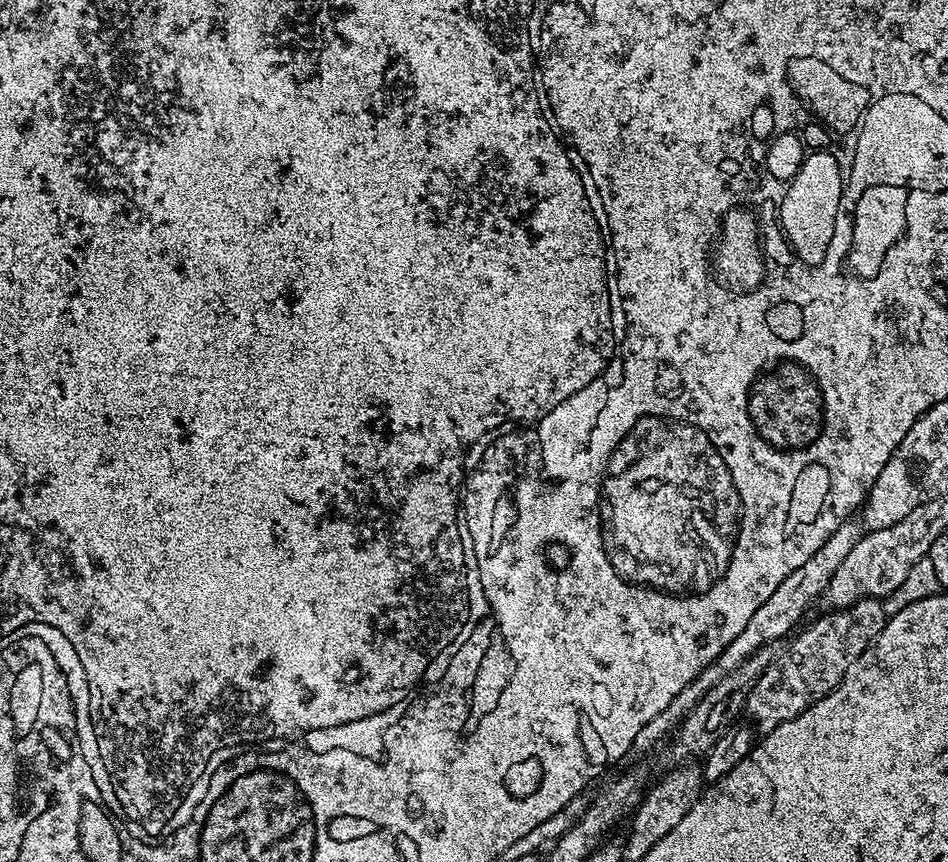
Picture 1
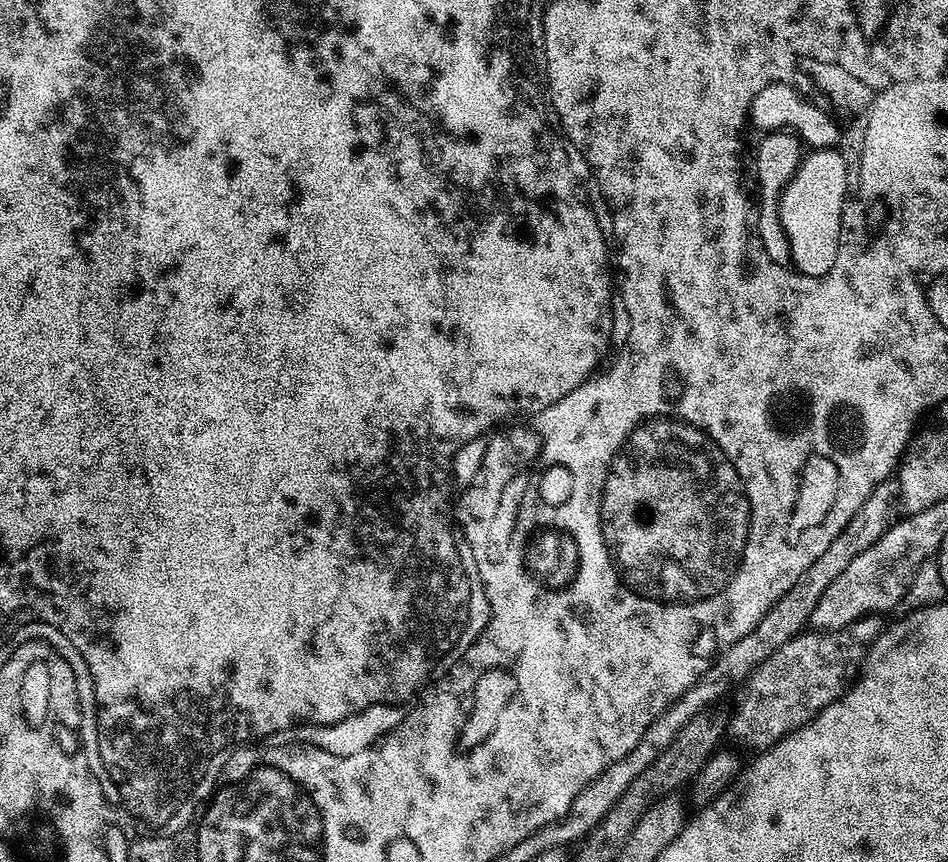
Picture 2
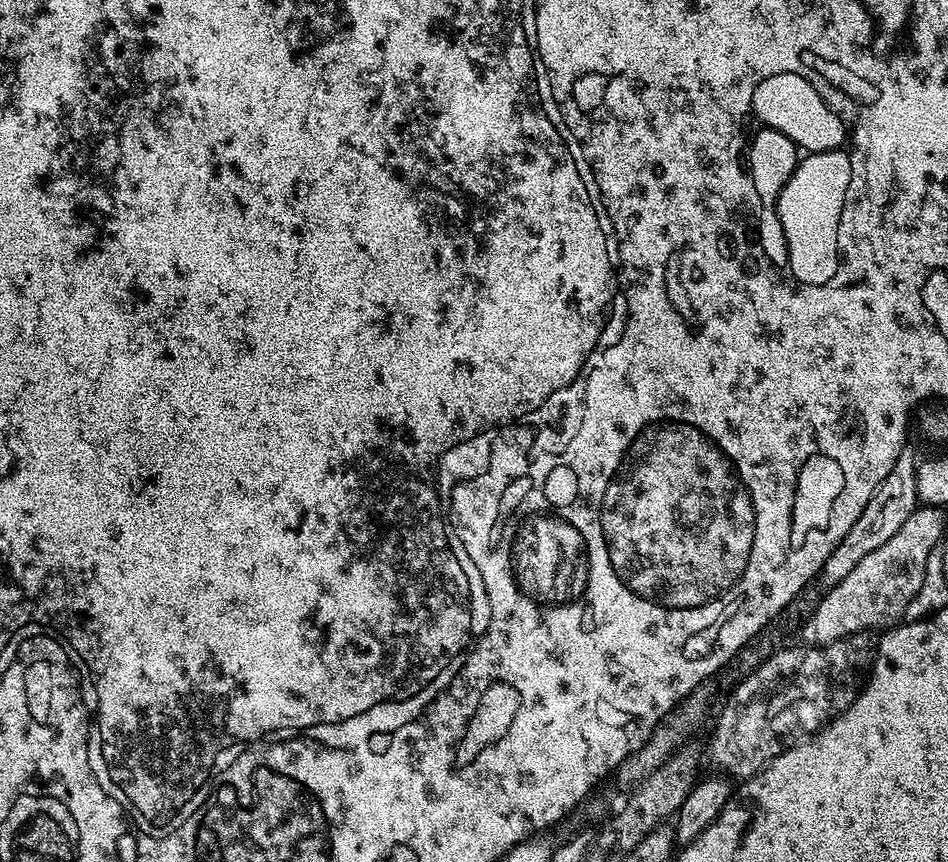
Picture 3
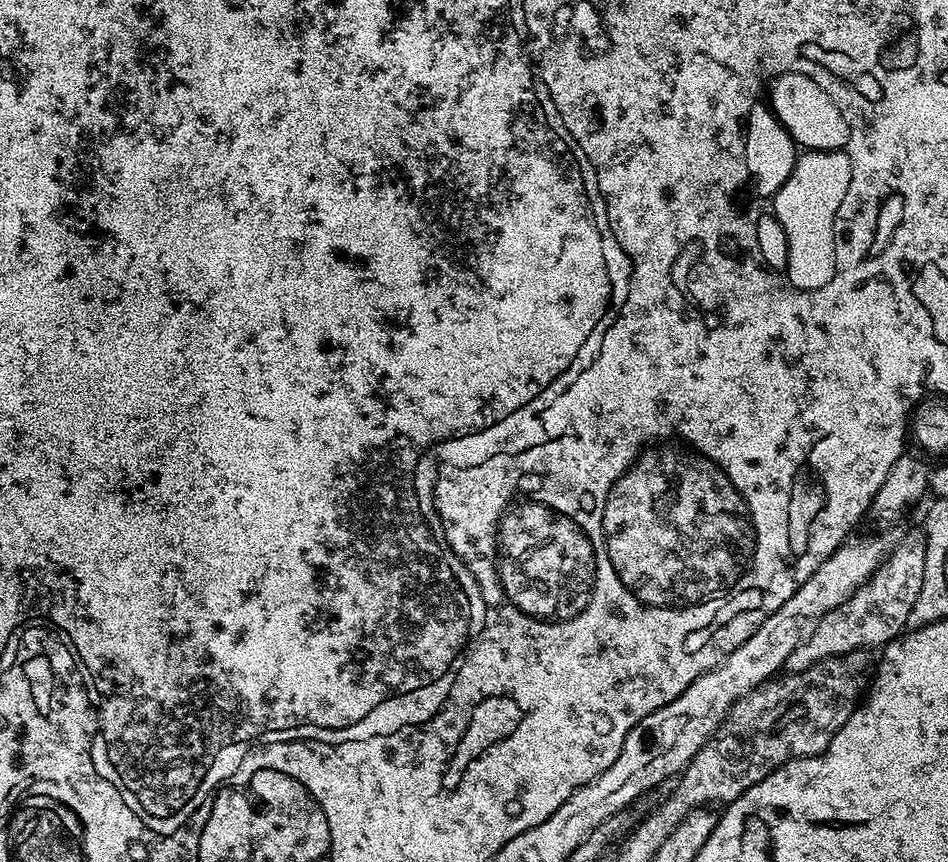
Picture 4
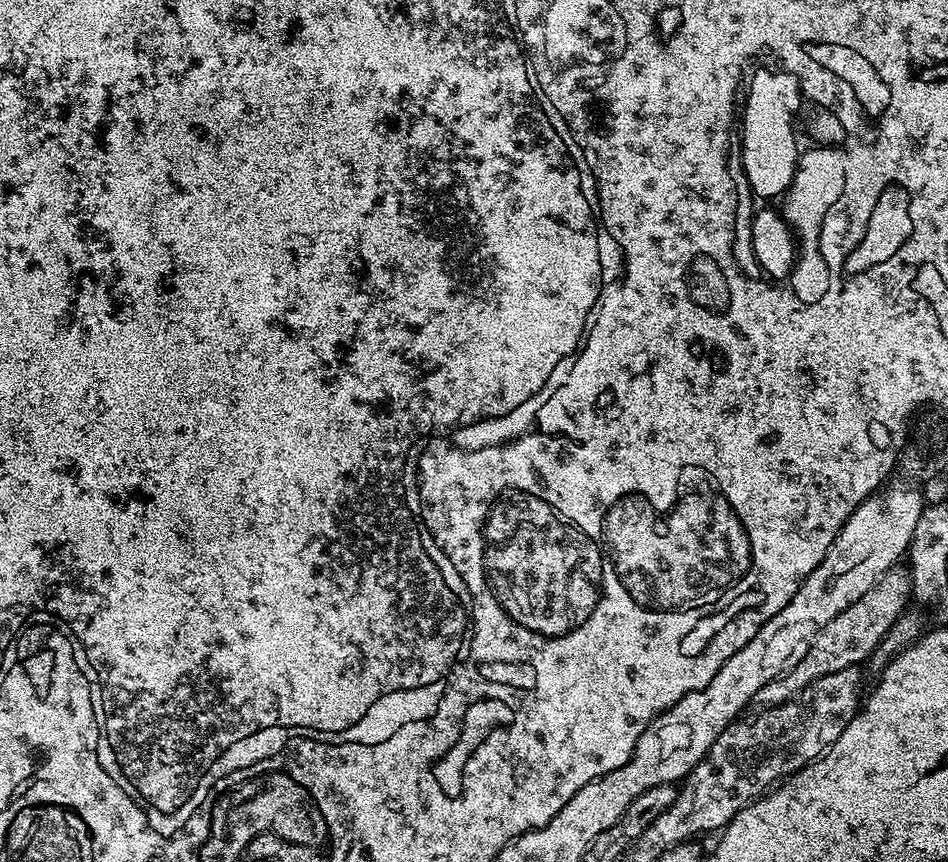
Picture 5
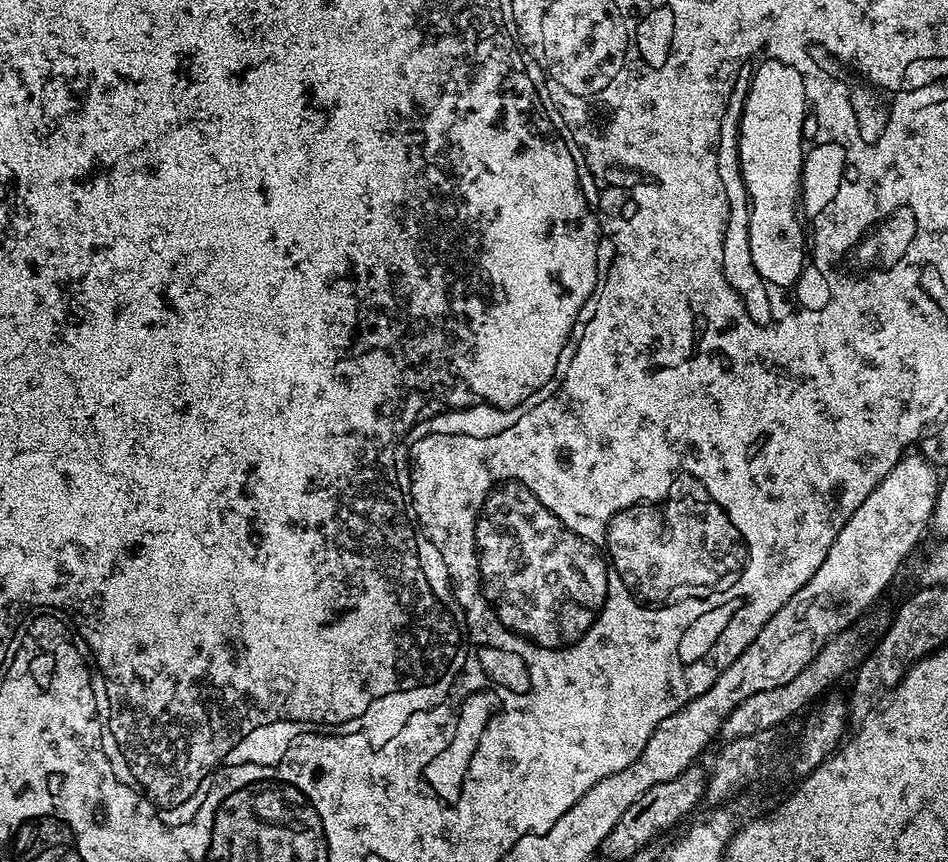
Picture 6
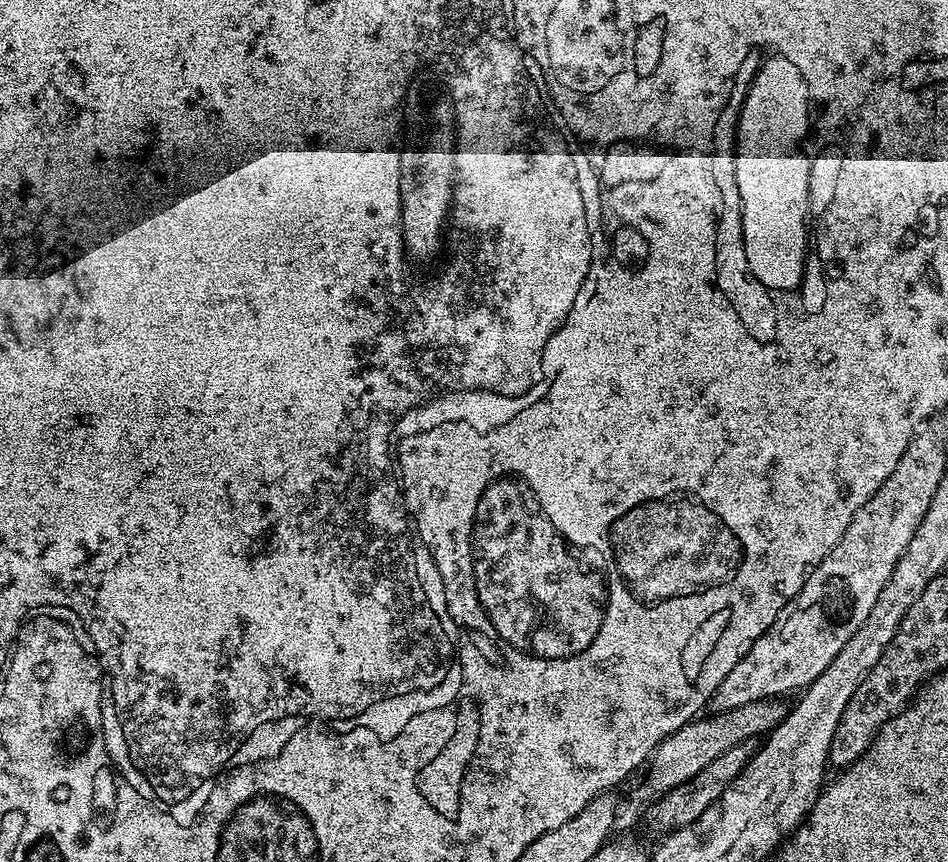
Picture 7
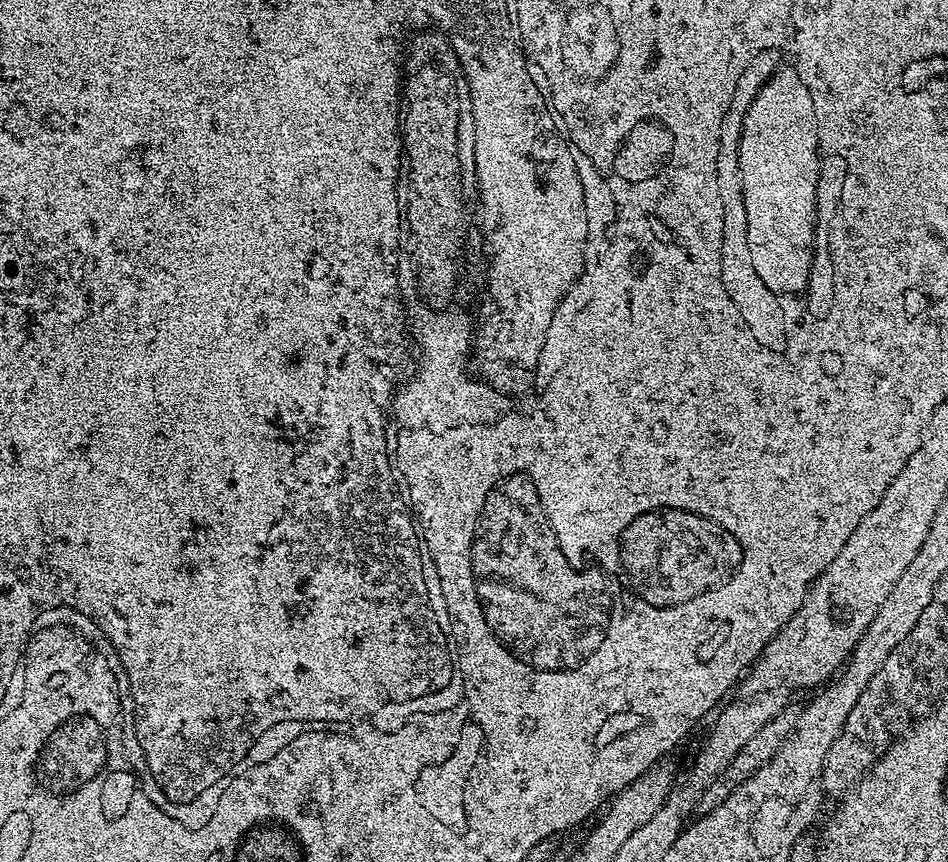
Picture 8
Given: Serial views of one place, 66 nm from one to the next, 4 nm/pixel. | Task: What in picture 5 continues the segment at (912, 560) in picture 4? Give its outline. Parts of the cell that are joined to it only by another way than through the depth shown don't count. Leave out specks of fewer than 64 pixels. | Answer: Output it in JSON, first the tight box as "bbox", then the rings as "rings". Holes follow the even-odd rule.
{"bbox":[752,566,912,710],"rings":[[[900,566],[891,568],[880,577],[876,585],[866,590],[866,594],[862,594],[862,598],[858,598],[858,602],[846,606],[846,610],[842,610],[838,618],[830,618],[830,622],[826,622],[826,626],[822,626],[820,633],[812,639],[810,650],[806,650],[804,657],[780,679],[771,680],[769,684],[762,686],[762,690],[754,694],[752,704],[760,710],[776,708],[779,704],[789,703],[806,686],[826,674],[863,665],[863,660],[865,663],[871,657],[873,650],[880,645],[894,622],[898,622],[912,599],[912,580],[909,573]]]}

